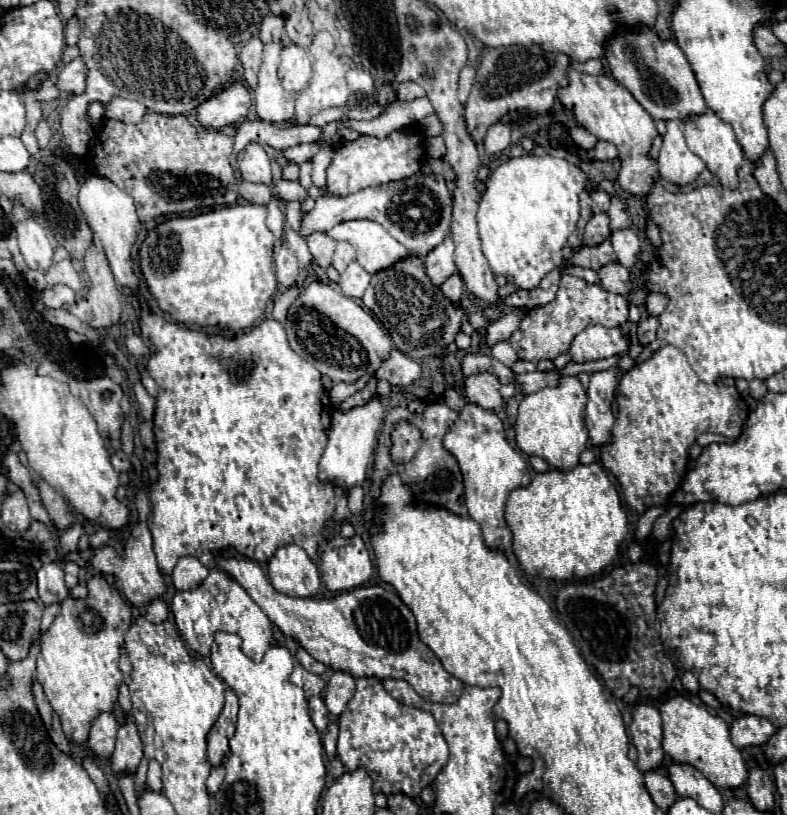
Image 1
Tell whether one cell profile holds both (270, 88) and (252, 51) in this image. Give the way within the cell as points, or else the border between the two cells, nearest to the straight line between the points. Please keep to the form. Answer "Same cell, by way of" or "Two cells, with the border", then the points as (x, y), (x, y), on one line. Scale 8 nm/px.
Two cells, with the border (252, 90), (255, 89), (258, 83), (259, 67), (262, 65), (263, 43)

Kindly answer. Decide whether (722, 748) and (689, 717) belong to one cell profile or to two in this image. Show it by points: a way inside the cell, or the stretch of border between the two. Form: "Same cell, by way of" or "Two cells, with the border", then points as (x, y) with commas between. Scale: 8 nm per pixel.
Same cell, by way of (709, 741)

